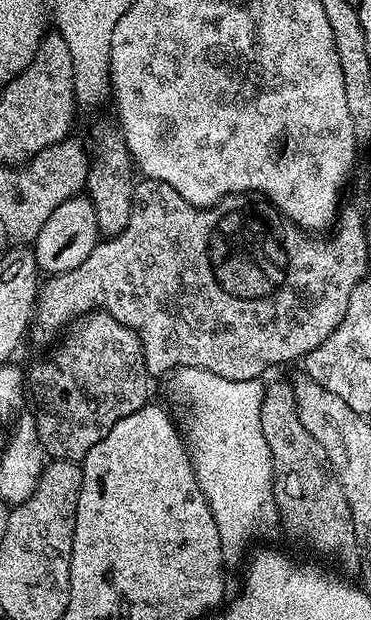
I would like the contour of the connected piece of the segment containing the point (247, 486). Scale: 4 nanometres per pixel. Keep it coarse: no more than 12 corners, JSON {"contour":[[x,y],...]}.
{"contour":[[263,380],[166,381],[227,560],[279,522]]}

